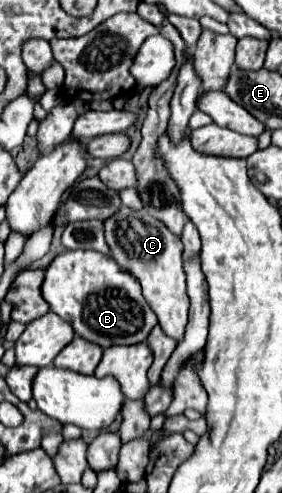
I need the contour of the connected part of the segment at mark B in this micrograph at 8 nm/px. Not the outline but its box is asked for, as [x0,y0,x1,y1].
[41,250,157,348]

